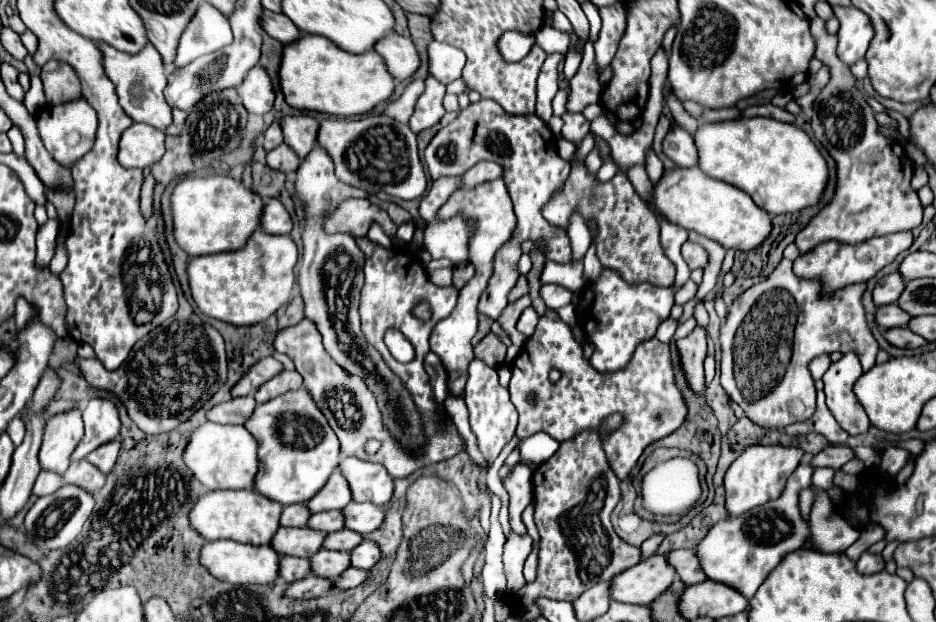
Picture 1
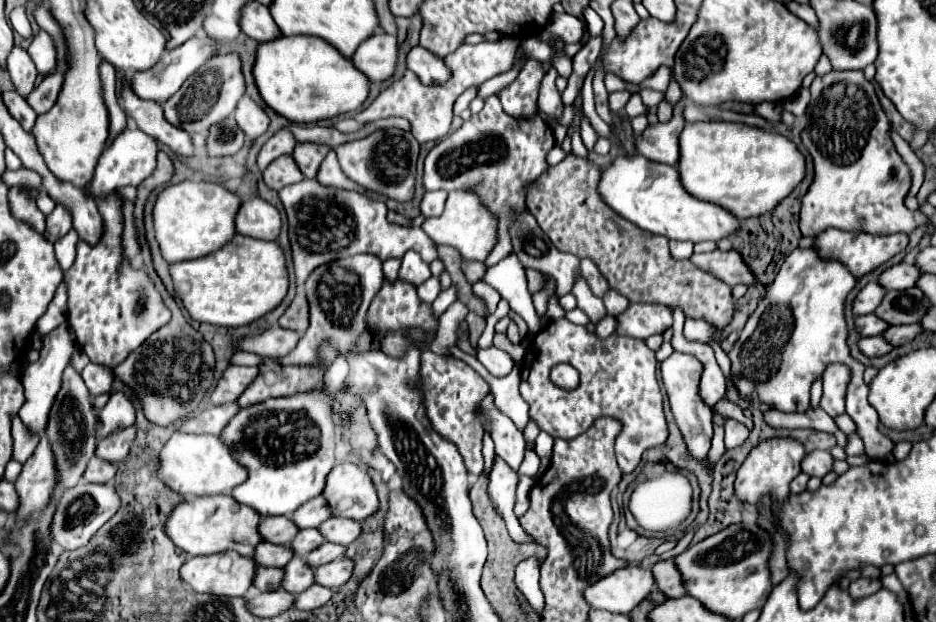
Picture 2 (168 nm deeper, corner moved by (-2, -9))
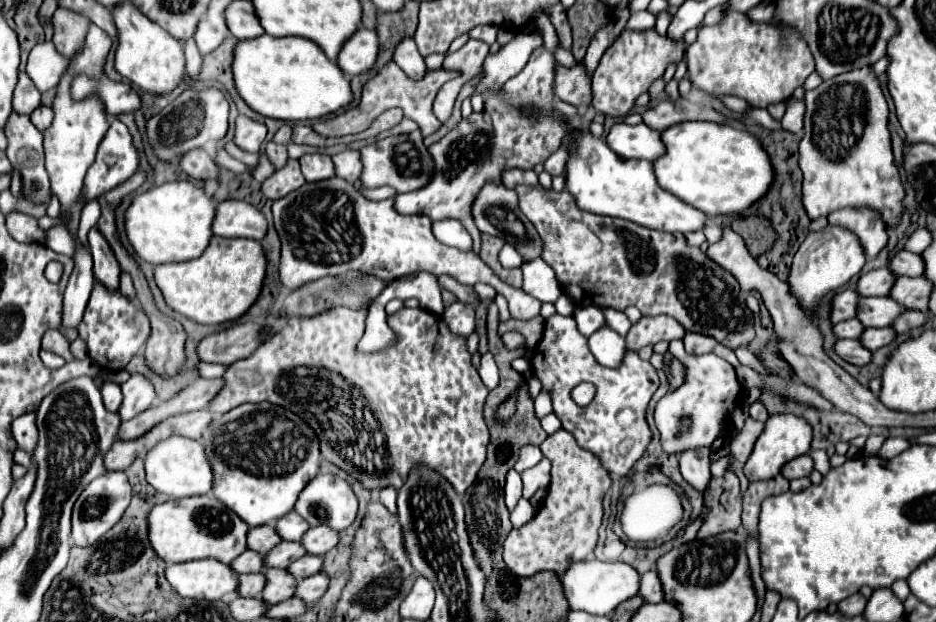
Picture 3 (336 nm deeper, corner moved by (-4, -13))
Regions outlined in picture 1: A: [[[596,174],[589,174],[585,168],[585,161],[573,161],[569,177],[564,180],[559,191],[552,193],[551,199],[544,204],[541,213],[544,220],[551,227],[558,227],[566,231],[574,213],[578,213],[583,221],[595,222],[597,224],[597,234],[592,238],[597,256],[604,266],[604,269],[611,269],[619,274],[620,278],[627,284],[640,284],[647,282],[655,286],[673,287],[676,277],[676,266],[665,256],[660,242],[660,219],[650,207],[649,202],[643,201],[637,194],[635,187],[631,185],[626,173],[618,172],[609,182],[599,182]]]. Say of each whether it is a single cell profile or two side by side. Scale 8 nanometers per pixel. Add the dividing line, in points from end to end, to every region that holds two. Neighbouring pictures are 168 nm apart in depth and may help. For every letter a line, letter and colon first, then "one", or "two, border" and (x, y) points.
A: one

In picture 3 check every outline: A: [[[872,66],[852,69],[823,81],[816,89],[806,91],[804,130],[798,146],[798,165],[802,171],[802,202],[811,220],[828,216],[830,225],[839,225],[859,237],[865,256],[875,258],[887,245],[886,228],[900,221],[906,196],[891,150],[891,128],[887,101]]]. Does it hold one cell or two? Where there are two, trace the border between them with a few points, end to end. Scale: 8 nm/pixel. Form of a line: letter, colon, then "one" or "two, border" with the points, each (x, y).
A: two, border (828, 216), (839, 208), (867, 205), (879, 214), (886, 227)

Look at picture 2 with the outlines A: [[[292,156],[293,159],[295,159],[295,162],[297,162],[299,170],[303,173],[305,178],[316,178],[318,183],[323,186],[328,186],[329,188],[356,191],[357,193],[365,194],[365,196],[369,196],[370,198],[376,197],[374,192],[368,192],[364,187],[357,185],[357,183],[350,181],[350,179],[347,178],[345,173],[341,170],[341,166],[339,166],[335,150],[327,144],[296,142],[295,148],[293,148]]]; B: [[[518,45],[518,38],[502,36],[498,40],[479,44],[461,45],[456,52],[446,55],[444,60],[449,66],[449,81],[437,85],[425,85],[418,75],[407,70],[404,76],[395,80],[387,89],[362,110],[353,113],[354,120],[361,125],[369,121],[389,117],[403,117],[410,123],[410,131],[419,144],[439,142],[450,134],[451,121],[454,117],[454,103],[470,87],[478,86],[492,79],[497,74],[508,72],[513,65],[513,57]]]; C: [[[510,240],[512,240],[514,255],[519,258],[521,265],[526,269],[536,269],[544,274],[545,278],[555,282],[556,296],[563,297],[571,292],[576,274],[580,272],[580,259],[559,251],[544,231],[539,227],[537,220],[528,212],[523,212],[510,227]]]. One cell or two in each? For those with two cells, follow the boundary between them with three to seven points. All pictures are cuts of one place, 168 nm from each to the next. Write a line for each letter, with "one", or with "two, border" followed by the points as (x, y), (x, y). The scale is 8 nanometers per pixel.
A: two, border (332, 149), (318, 166), (316, 177)
B: one
C: one

